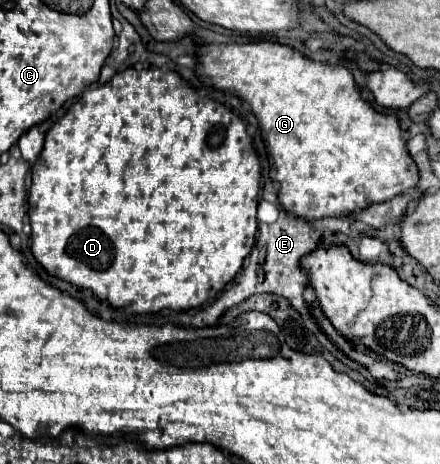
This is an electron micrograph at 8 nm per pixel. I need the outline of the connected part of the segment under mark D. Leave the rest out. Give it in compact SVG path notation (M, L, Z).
M122 69L110 83L86 89L78 101L68 109L68 113L46 133L44 149L32 165L32 185L28 191L28 215L32 227L32 253L36 261L58 279L64 279L80 289L90 289L98 299L108 301L112 307L132 307L134 313L158 313L162 309L170 311L190 311L204 305L208 297L220 293L240 271L246 255L252 249L254 235L258 231L256 207L258 207L258 185L260 185L260 165L252 151L252 139L246 133L246 125L238 115L226 109L222 103L210 97L200 97L194 89L182 83L178 73L160 69Z

